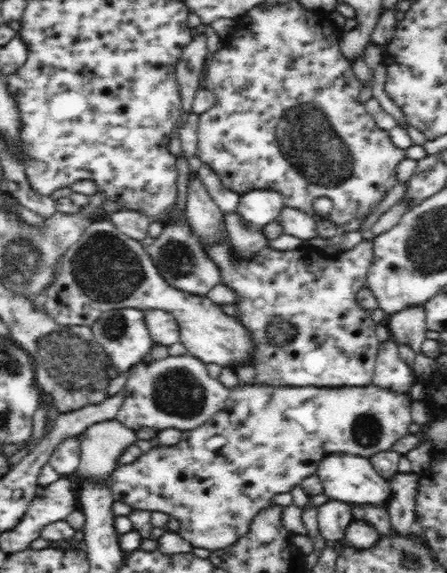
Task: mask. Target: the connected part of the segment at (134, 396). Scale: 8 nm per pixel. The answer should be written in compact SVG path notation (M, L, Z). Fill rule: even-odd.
M169 356L164 360L149 360L133 370L125 384L125 400L116 419L136 431L147 427L155 432L166 428L180 431L197 428L213 413L224 409L231 388L212 378L205 363L191 356Z

